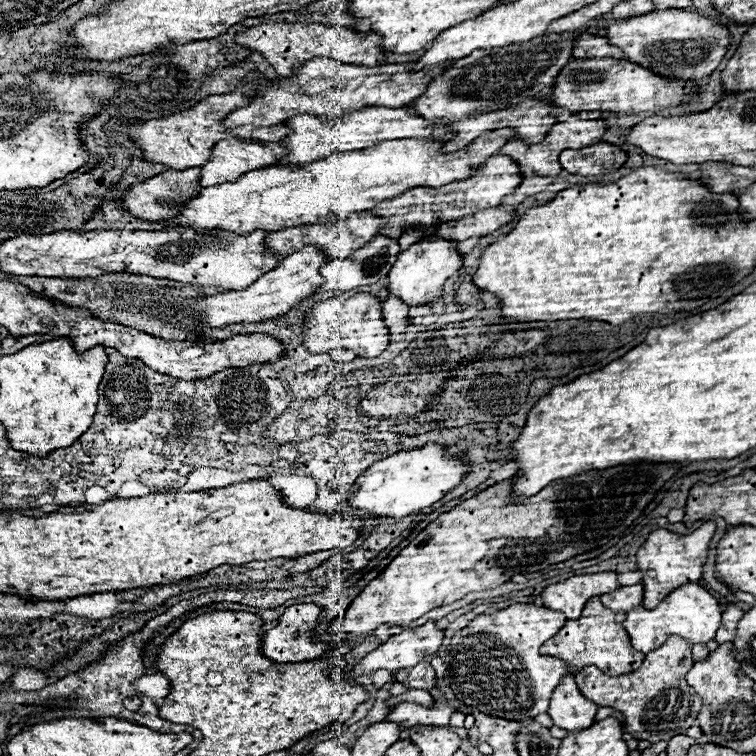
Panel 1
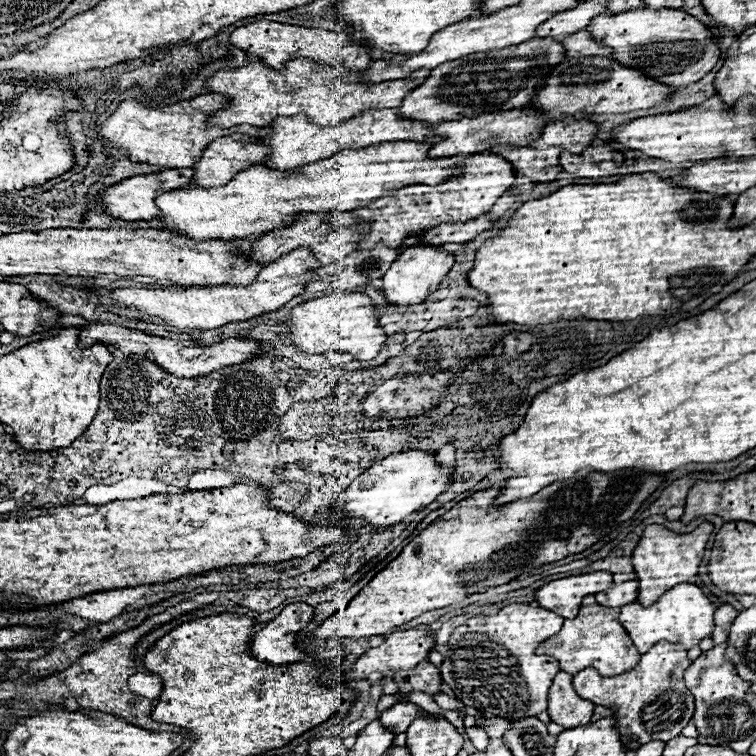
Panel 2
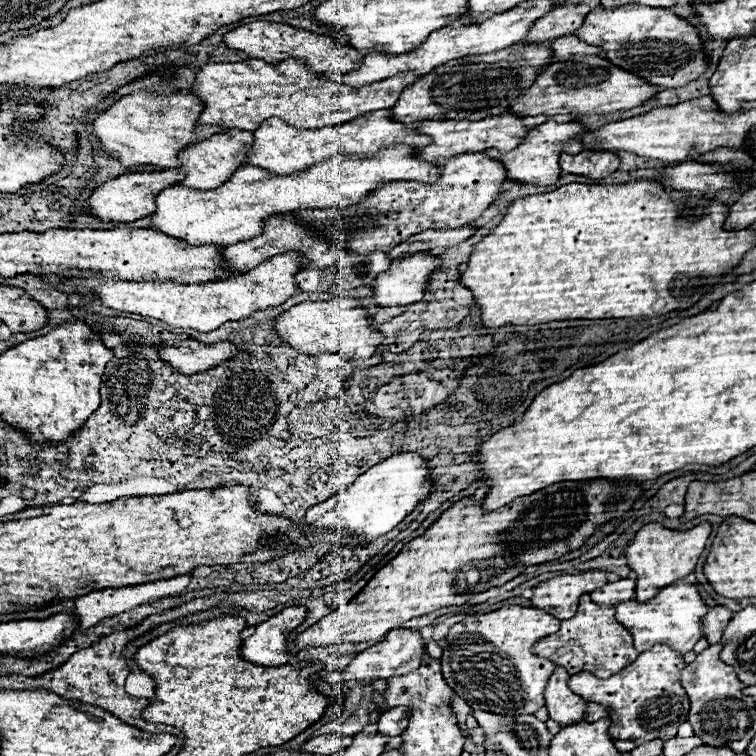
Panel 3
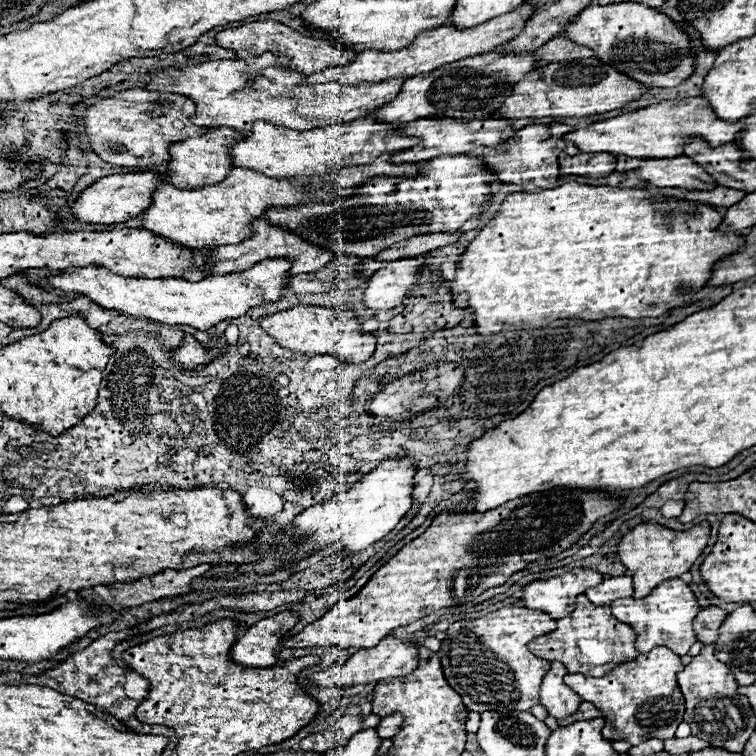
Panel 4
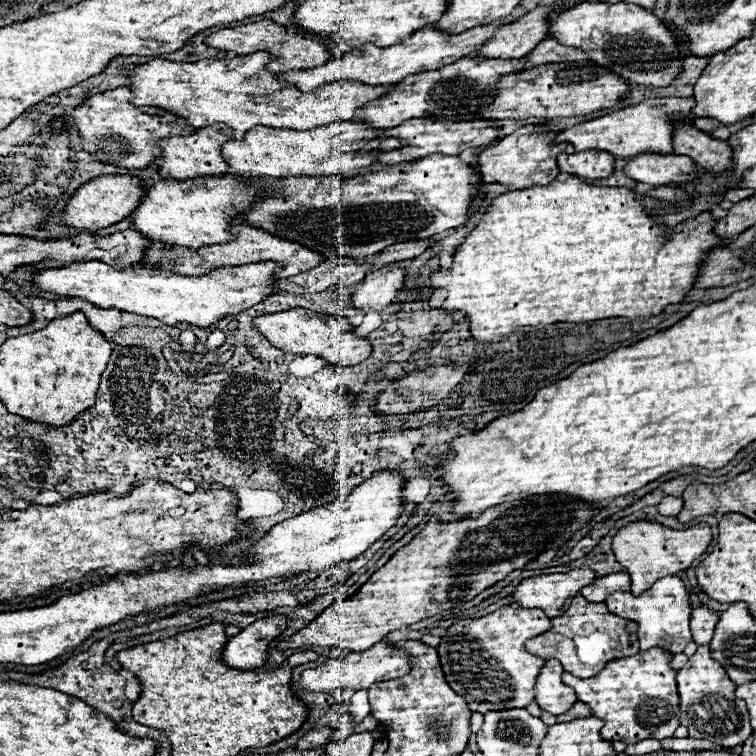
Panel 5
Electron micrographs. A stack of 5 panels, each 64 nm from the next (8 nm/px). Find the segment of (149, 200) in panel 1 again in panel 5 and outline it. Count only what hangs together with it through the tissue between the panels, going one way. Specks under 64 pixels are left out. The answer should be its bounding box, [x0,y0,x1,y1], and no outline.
[60,176,146,230]

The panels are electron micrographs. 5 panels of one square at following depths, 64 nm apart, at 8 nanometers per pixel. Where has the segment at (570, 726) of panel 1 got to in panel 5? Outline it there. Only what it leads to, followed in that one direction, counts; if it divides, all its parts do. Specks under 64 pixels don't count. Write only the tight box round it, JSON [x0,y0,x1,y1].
[534,660,578,714]

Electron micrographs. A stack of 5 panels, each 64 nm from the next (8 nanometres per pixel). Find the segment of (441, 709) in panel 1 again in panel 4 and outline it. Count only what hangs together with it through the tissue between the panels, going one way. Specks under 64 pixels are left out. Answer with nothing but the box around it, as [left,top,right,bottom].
[376,716,400,738]

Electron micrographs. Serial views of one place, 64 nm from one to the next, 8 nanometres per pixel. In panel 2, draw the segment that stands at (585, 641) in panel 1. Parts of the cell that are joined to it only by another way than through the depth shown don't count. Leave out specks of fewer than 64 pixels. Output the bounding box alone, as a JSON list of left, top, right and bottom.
[536,596,640,676]

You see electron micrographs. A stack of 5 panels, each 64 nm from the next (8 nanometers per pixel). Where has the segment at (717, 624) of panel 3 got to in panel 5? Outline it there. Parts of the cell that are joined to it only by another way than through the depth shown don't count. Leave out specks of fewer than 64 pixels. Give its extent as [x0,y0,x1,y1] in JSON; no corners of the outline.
[690,608,718,644]

